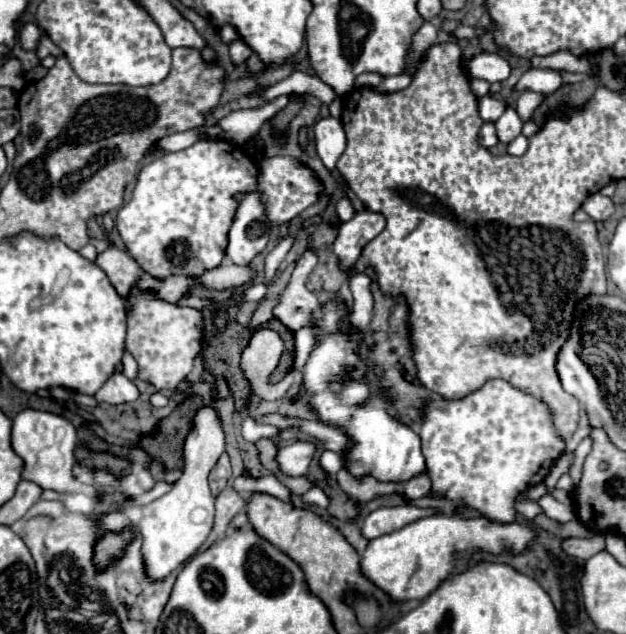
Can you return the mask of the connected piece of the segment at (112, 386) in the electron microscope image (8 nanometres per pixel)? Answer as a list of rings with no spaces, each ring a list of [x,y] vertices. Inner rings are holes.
[[[115,373],[111,375],[105,385],[97,391],[97,395],[93,395],[99,403],[109,403],[109,405],[121,405],[121,403],[131,403],[139,397],[137,387],[123,375],[123,373]]]

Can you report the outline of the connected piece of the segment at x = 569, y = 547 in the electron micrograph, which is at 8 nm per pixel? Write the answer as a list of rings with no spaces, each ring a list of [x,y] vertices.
[[[597,533],[593,539],[567,537],[561,541],[561,551],[565,551],[571,557],[577,557],[577,559],[589,559],[591,555],[599,553],[601,549],[605,549],[605,535],[601,535],[601,533]]]

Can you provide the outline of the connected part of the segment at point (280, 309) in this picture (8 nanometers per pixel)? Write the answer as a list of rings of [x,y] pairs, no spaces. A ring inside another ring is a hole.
[[[307,247],[299,261],[299,269],[291,273],[291,279],[283,293],[279,295],[279,301],[273,309],[273,315],[287,325],[291,331],[299,331],[305,323],[309,323],[309,315],[317,311],[317,297],[305,287],[305,279],[311,273],[311,269],[317,265],[319,253],[313,247]]]

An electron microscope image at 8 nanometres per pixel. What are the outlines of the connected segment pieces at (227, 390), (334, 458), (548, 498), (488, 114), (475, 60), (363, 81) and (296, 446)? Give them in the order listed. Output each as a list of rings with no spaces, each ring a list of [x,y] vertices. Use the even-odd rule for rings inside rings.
[[[225,377],[217,379],[215,381],[215,391],[217,395],[211,395],[211,401],[217,401],[217,399],[227,399],[231,395],[231,387],[229,387],[229,381]]]
[[[325,451],[323,457],[319,459],[319,465],[321,465],[325,471],[329,471],[331,475],[335,475],[335,473],[341,469],[341,459],[339,459],[339,455],[333,453],[333,451]]]
[[[551,491],[543,493],[539,499],[537,499],[537,505],[543,509],[543,513],[551,519],[557,519],[557,521],[571,521],[571,519],[577,519],[575,515],[575,509],[569,505],[569,503],[561,503],[553,497]]]
[[[481,97],[479,99],[479,115],[485,123],[495,123],[505,111],[505,101],[497,101],[493,97]]]
[[[477,53],[469,59],[461,59],[461,65],[465,67],[471,79],[485,79],[489,83],[503,81],[511,73],[511,67],[503,57],[489,53]]]
[[[361,73],[355,79],[355,87],[377,87],[385,77],[377,75],[377,73]]]
[[[293,441],[279,447],[279,465],[287,475],[305,475],[315,459],[317,445],[313,441]]]

